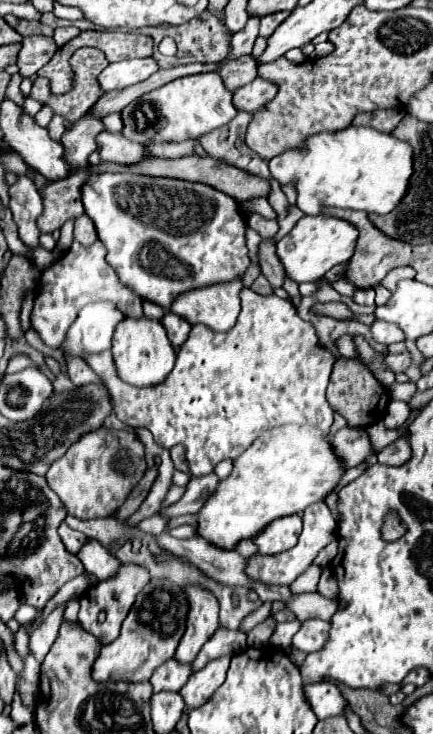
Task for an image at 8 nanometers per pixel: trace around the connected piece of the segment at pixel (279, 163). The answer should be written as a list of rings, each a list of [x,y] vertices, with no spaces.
[[[351,125],[341,131],[311,135],[305,139],[303,149],[289,149],[273,157],[269,169],[281,185],[295,185],[297,207],[305,215],[321,215],[325,207],[387,215],[407,191],[413,173],[413,149],[393,135]]]

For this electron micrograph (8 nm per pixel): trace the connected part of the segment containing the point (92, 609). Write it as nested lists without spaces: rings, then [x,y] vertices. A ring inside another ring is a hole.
[[[129,563],[129,565],[123,565],[113,579],[93,585],[93,589],[89,587],[89,589],[85,591],[85,595],[81,597],[79,621],[81,621],[83,629],[85,629],[87,633],[95,635],[101,645],[107,645],[107,643],[111,643],[113,639],[117,639],[117,635],[119,635],[119,631],[121,631],[121,623],[123,623],[125,615],[129,613],[129,607],[133,605],[133,599],[139,595],[139,591],[141,591],[147,583],[149,583],[149,573],[147,573],[147,569]],[[101,609],[107,611],[107,619],[105,619],[103,623],[97,621],[97,613],[99,613]]]

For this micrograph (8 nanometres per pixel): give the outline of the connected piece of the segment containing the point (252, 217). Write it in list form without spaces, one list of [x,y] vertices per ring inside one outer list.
[[[249,213],[247,221],[249,221],[249,227],[255,229],[263,239],[271,239],[273,241],[277,231],[279,231],[279,223],[277,221],[267,221],[259,213]]]

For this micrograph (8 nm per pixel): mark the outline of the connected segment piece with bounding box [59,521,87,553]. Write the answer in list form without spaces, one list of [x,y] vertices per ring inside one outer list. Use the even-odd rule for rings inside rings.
[[[63,521],[63,523],[61,523],[61,527],[59,527],[59,537],[61,537],[63,545],[65,545],[71,553],[77,553],[77,551],[81,549],[81,545],[85,543],[85,539],[87,539],[81,531],[71,529],[65,521]]]

